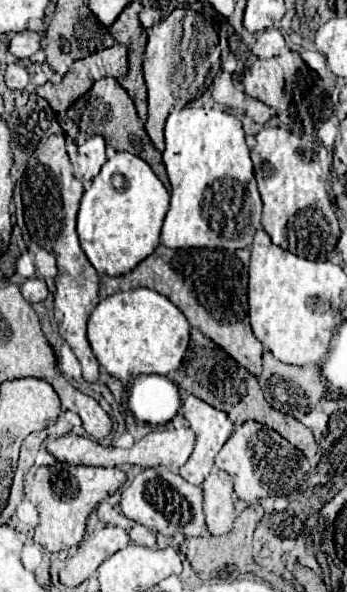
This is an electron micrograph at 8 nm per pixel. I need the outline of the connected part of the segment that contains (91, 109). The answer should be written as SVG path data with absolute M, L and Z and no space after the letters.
M100 78L86 92L86 98L84 96L78 98L68 108L68 116L78 126L84 126L84 108L86 108L86 114L90 118L90 130L94 134L100 134L106 140L106 144L110 144L114 150L124 150L124 152L130 152L134 156L140 156L144 162L150 164L150 168L156 172L156 176L168 188L168 176L166 176L166 168L164 168L164 162L162 162L162 154L152 146L152 142L150 142L150 138L148 138L148 134L144 130L144 122L136 116L132 98L126 94L126 90L114 78Z

